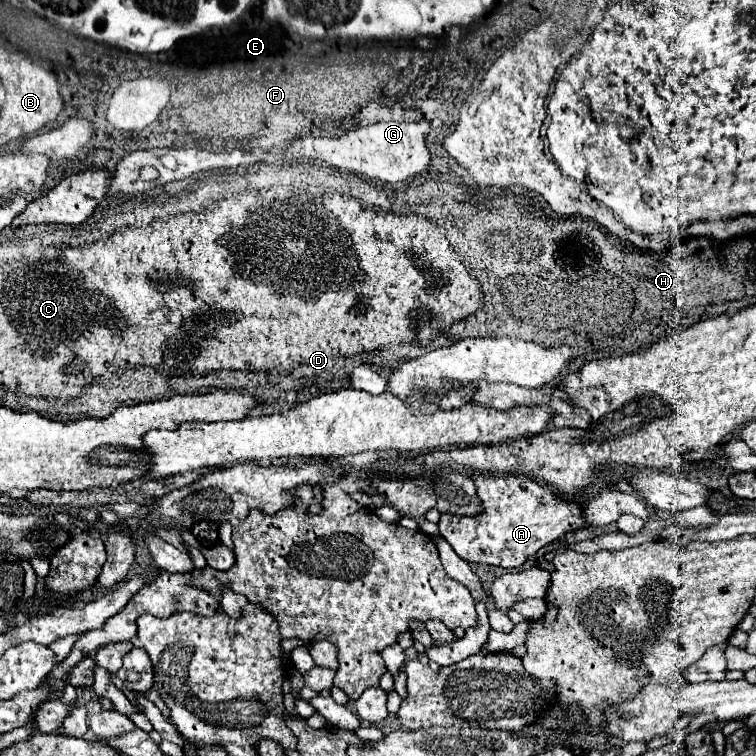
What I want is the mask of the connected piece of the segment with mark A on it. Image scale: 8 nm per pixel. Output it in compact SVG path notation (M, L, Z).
M476 473L472 479L476 483L478 497L483 502L482 513L476 517L458 517L446 513L438 523L440 535L464 561L516 569L538 549L560 539L566 531L584 527L582 507L578 503L566 501L550 487L544 487L528 477Z

